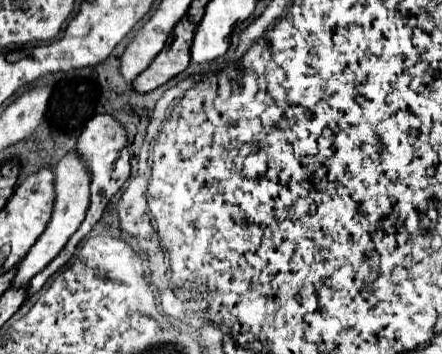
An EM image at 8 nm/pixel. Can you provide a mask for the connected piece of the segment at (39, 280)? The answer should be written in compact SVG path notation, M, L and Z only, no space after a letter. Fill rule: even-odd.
M97 114L95 118L91 118L91 120L85 124L85 128L83 128L83 132L81 132L81 136L79 136L77 150L79 150L81 158L85 160L85 164L89 166L89 170L91 170L91 174L93 174L93 180L91 180L91 206L89 206L89 210L87 210L85 222L83 222L83 224L79 226L79 230L69 238L69 242L65 244L65 248L53 258L53 262L51 262L45 270L41 270L41 272L33 278L33 282L29 284L29 296L35 294L37 290L41 290L41 286L43 286L61 266L65 266L65 264L69 262L69 258L73 256L77 244L79 244L79 242L91 232L91 228L99 222L99 218L101 218L101 214L103 214L103 210L105 210L109 198L111 198L115 192L119 192L119 188L125 184L125 180L127 180L129 174L131 174L131 164L129 164L129 158L131 158L131 156L129 156L129 150L127 150L127 132L125 132L123 126L119 124L119 120L115 120L111 114Z

